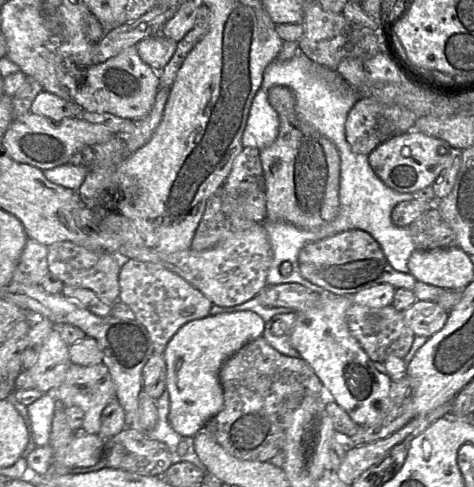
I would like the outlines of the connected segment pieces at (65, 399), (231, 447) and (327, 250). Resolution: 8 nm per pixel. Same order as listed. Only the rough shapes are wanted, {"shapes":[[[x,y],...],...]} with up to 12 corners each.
{"shapes":[[[72,363],[52,392],[84,411],[82,431],[98,434],[101,413],[116,399],[104,363]],[[263,336],[220,369],[202,430],[242,460],[282,449],[286,416],[329,398],[306,361]],[[364,230],[305,245],[301,276],[334,295],[412,291]]]}

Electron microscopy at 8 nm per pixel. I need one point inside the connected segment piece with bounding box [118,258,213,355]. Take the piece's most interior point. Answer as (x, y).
(162, 302)

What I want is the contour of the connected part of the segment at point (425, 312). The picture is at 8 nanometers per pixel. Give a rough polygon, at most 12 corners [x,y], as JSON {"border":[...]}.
{"border":[[418,299],[402,313],[415,336],[428,339],[449,312]]}

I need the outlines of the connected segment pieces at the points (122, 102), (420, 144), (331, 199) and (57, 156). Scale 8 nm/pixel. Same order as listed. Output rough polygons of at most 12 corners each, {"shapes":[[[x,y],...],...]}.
{"shapes":[[[128,47],[70,90],[82,111],[139,121],[159,73]],[[412,129],[368,162],[386,186],[412,193],[451,166],[446,141]],[[293,92],[260,151],[266,221],[303,229],[339,210],[340,157],[302,121]],[[29,112],[1,143],[12,160],[44,171],[113,136],[80,116]]]}

